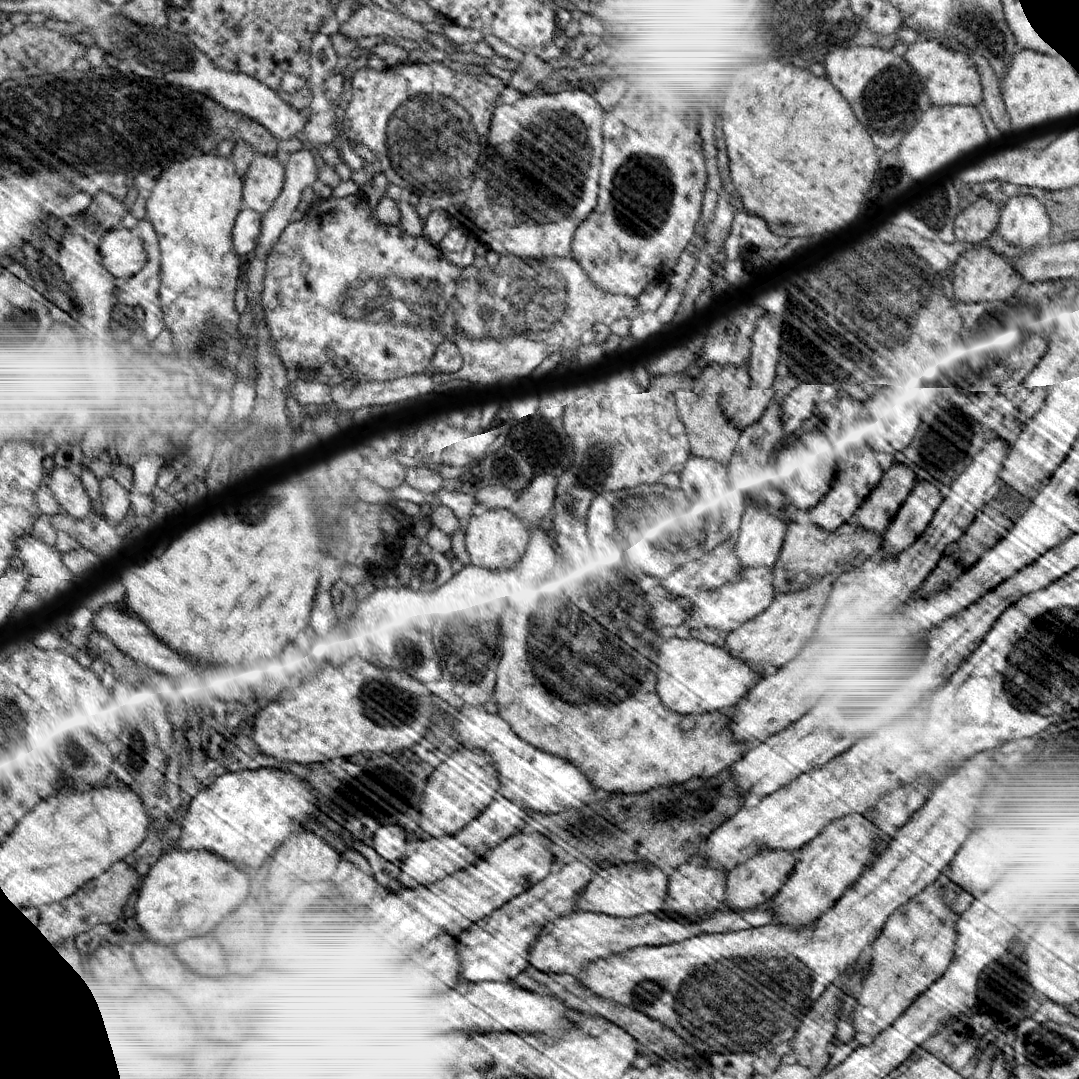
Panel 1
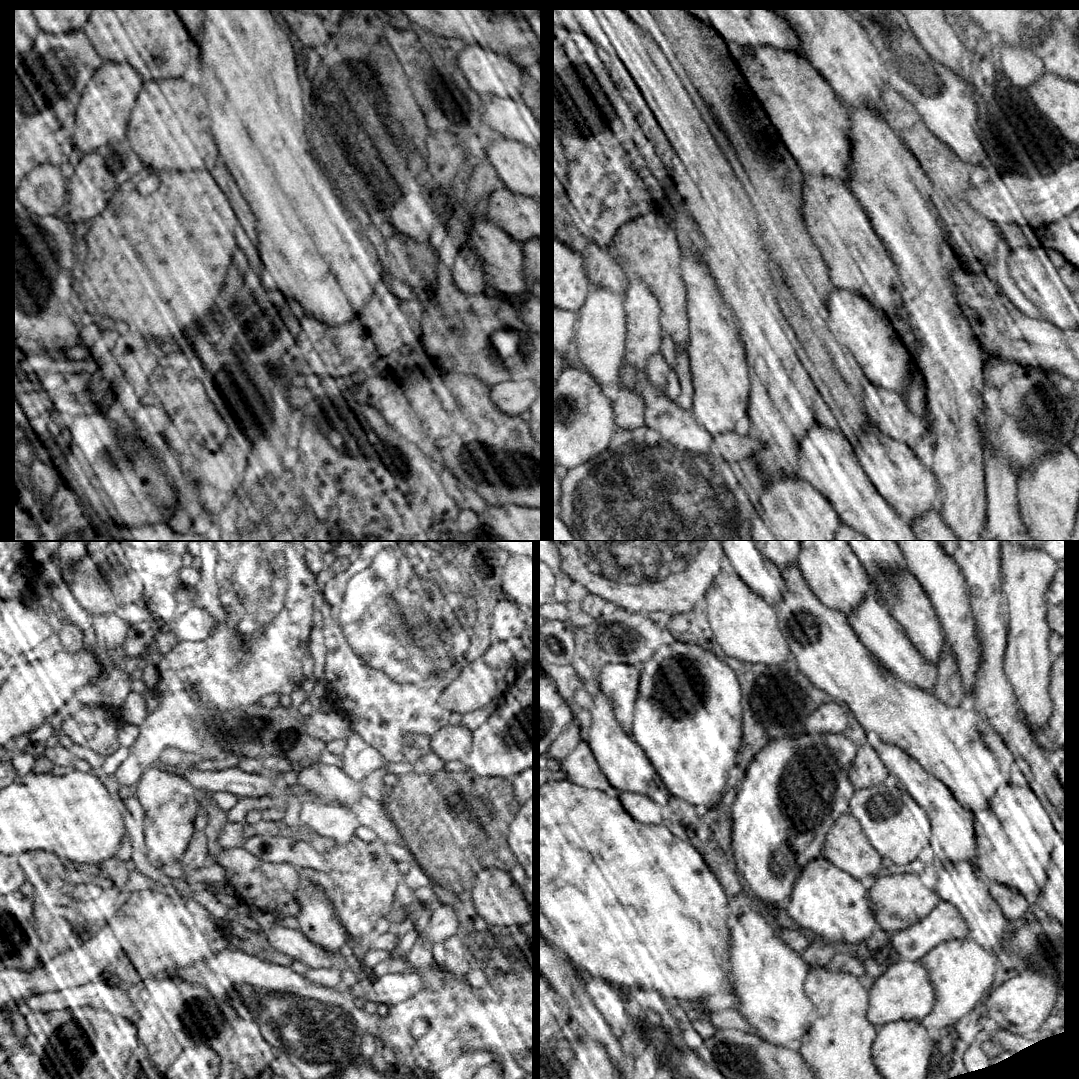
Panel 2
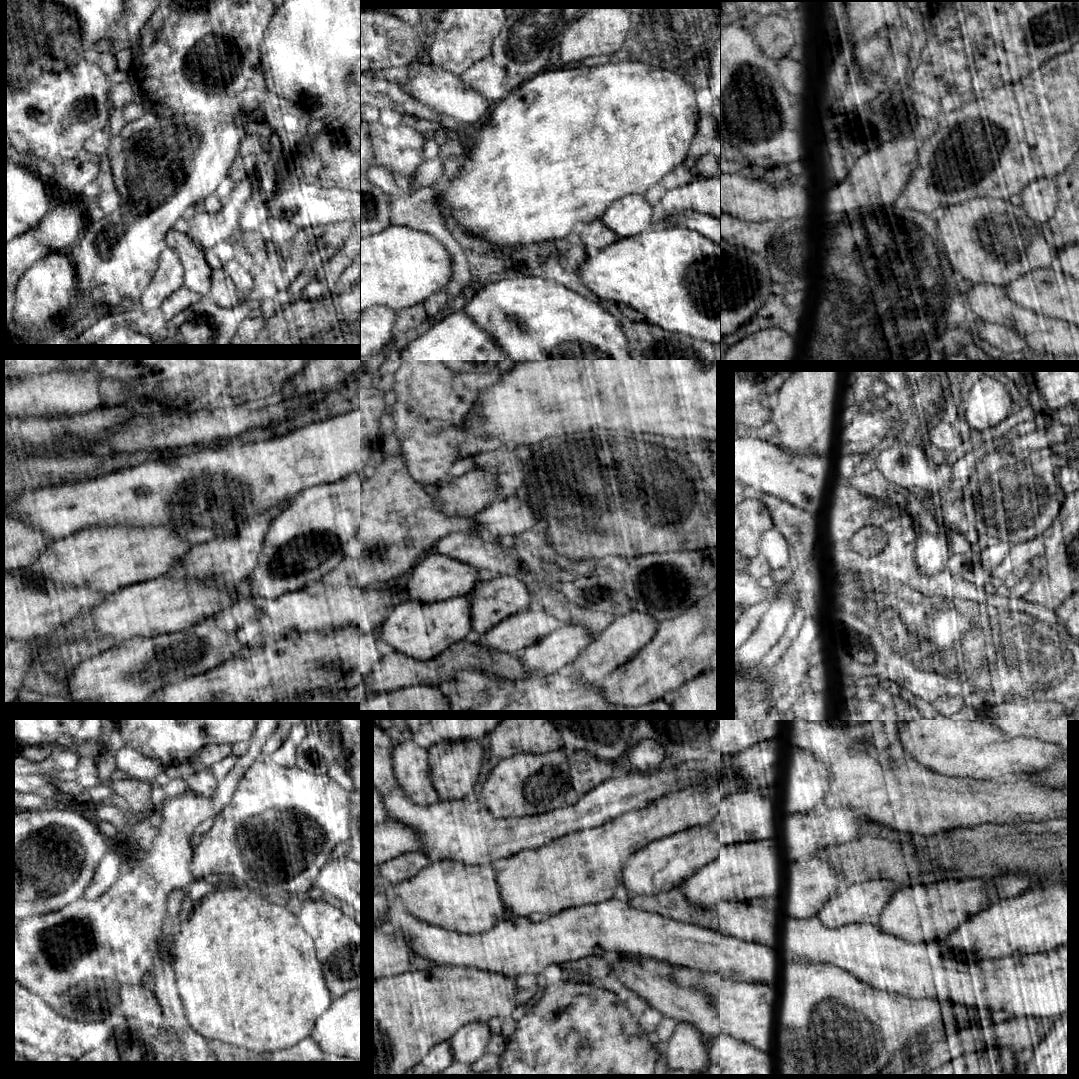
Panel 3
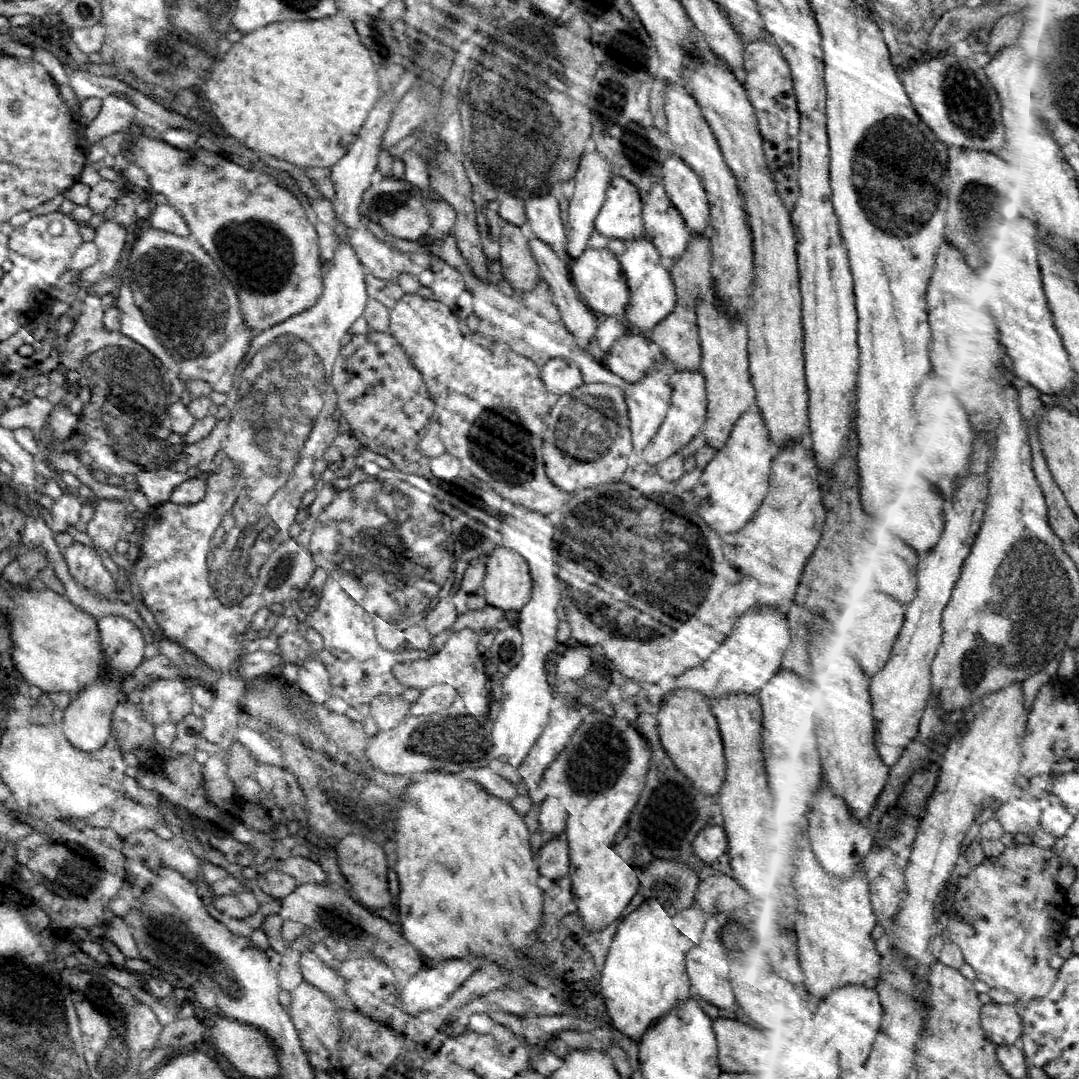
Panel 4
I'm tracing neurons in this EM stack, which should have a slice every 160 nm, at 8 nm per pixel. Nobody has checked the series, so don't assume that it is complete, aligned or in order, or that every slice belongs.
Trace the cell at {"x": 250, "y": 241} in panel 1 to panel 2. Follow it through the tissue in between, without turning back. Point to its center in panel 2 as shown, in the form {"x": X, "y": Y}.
{"x": 169, "y": 802}

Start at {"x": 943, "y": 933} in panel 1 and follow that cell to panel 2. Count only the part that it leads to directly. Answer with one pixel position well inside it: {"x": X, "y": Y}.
{"x": 1066, "y": 296}

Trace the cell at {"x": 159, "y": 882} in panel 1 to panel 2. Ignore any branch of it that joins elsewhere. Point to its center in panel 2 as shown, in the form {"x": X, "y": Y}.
{"x": 826, "y": 898}

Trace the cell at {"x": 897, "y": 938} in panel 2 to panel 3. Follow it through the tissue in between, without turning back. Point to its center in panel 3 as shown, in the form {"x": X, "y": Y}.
{"x": 412, "y": 762}

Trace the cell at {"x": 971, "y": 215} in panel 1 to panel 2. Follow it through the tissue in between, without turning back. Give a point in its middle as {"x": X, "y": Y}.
{"x": 309, "y": 28}

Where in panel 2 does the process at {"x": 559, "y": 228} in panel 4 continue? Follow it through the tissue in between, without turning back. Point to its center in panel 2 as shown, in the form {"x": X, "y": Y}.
{"x": 412, "y": 214}

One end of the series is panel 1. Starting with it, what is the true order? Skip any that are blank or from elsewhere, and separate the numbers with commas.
1, 4, 3, 2

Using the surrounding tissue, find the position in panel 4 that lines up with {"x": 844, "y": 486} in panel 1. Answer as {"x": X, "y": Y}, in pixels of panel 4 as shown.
{"x": 643, "y": 275}

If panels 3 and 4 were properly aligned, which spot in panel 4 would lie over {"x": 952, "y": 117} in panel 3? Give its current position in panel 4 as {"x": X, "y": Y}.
{"x": 465, "y": 450}

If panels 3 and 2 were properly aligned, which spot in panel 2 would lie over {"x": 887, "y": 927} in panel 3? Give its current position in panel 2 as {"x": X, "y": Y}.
{"x": 917, "y": 398}

